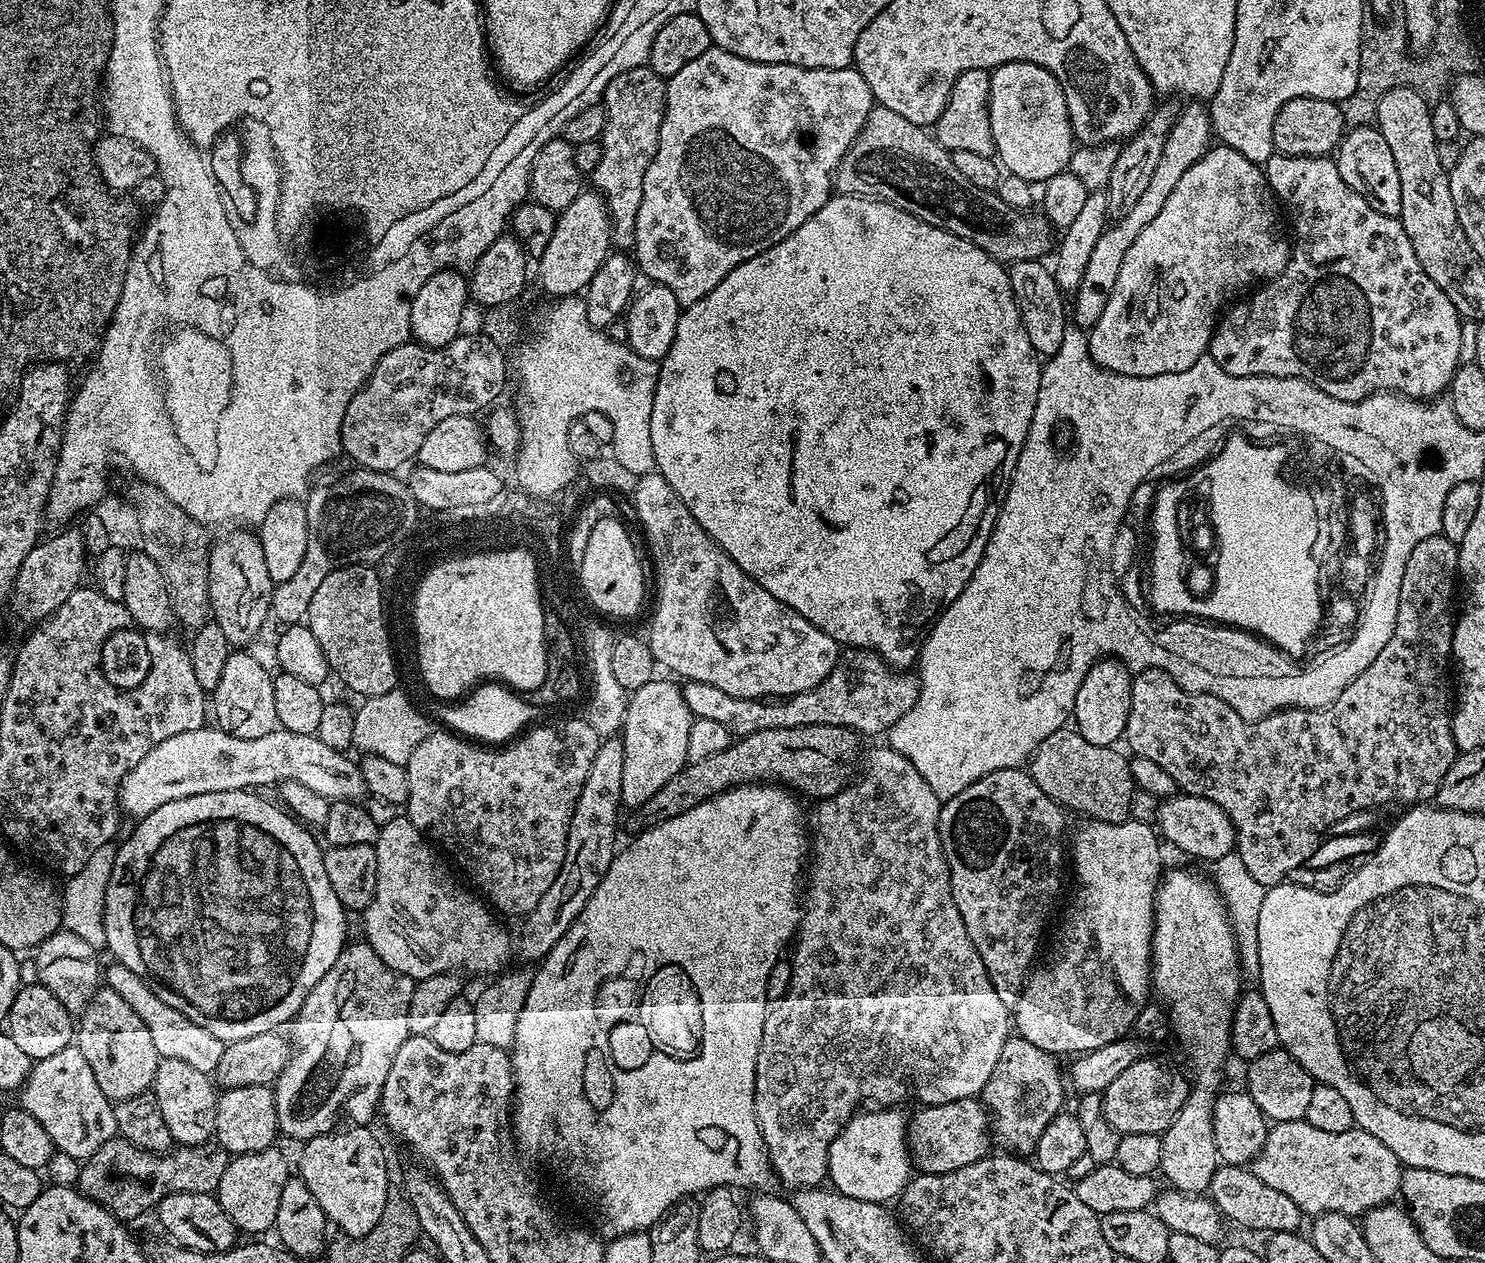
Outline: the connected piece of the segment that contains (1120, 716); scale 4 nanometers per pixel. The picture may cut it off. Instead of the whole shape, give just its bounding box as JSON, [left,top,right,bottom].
[1071,658,1133,748]

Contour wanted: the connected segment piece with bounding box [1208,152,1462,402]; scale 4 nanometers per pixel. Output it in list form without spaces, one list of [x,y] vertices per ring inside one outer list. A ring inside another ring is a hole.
[[[1276,152],[1262,167],[1273,196],[1283,205],[1286,212],[1288,207],[1288,212],[1292,215],[1292,224],[1290,220],[1290,232],[1294,237],[1291,241],[1292,254],[1286,262],[1286,270],[1282,270],[1280,276],[1257,287],[1251,295],[1244,298],[1249,300],[1241,299],[1233,303],[1219,317],[1216,330],[1212,333],[1212,341],[1208,344],[1212,360],[1218,362],[1218,366],[1222,366],[1226,374],[1235,376],[1281,376],[1309,380],[1314,386],[1318,386],[1318,390],[1339,400],[1361,400],[1376,392],[1395,392],[1414,400],[1428,402],[1447,393],[1456,369],[1462,364],[1460,358],[1462,318],[1458,310],[1454,310],[1454,302],[1450,302],[1450,298],[1442,294],[1436,280],[1430,278],[1426,270],[1422,270],[1422,262],[1418,262],[1418,254],[1414,254],[1414,246],[1410,246],[1410,238],[1406,238],[1402,222],[1395,216],[1378,214],[1378,210],[1374,210],[1374,206],[1370,206],[1370,202],[1366,202],[1362,194],[1350,190],[1350,186],[1342,182],[1342,174],[1338,174],[1335,159],[1328,156],[1287,156]]]

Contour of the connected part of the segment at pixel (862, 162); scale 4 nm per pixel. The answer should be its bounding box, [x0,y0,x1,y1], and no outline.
[834,107,1054,266]

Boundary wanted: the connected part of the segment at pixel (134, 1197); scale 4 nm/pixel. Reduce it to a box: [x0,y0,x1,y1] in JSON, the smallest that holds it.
[76,1137,230,1222]

